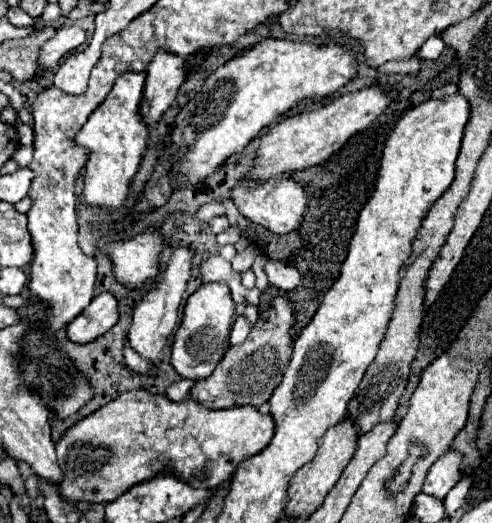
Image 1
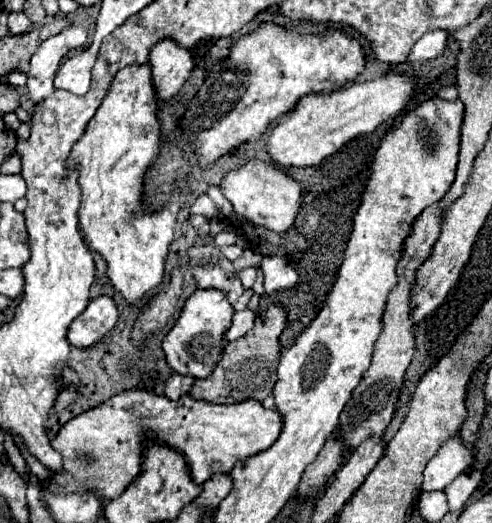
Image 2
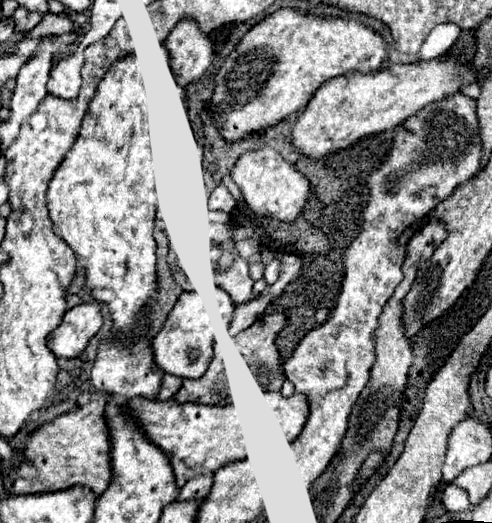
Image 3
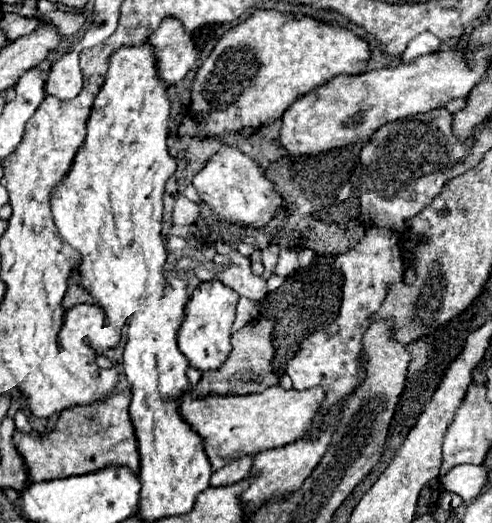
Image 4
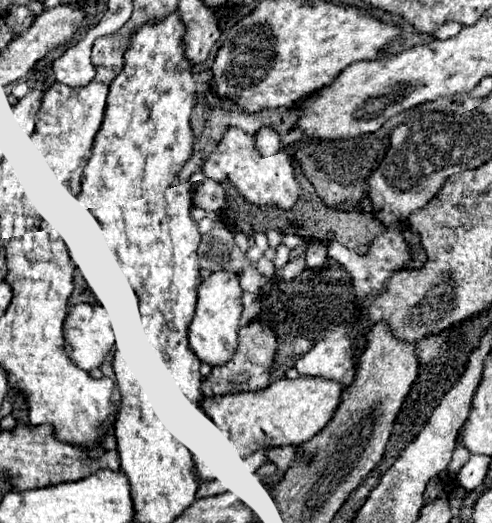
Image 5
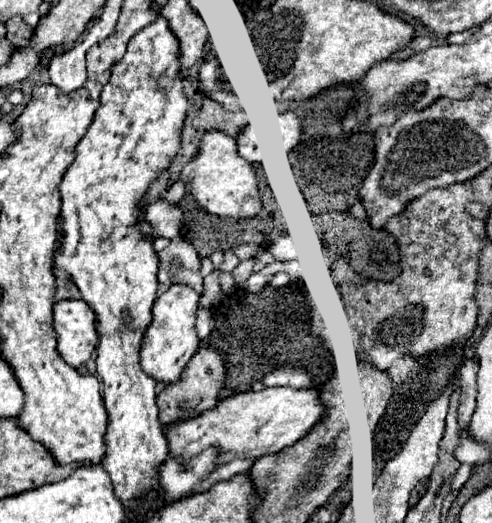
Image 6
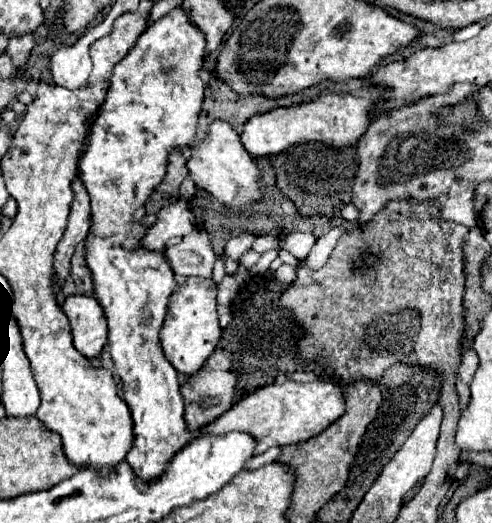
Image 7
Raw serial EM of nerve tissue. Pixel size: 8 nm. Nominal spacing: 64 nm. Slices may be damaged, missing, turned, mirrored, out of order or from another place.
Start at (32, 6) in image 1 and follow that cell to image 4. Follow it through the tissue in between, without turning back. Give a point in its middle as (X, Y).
(17, 27)

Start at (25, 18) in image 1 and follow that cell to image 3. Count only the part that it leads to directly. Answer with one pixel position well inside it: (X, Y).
(5, 31)

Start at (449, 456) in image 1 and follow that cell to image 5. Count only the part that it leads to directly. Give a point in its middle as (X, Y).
(486, 429)

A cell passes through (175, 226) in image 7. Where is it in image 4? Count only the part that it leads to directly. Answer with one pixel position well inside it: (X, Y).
(185, 213)

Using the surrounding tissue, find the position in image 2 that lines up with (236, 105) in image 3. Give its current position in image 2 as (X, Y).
(220, 110)

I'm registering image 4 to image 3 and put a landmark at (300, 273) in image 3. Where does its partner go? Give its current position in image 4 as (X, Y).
(302, 270)

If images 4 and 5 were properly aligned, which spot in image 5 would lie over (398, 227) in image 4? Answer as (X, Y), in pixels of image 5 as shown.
(409, 220)

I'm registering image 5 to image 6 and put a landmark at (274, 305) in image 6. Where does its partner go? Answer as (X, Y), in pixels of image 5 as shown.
(309, 289)

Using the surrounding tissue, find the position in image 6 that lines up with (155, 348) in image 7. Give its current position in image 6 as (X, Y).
(135, 354)

